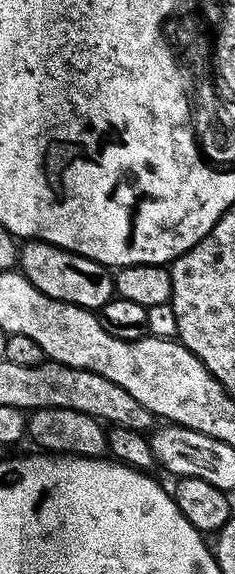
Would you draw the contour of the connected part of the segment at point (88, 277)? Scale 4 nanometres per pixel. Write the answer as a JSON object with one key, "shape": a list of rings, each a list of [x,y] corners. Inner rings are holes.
{"shape":[[[28,240],[20,248],[17,265],[23,276],[29,279],[29,283],[37,287],[37,291],[70,305],[98,311],[103,304],[116,296],[115,278],[108,266],[44,241]]]}

